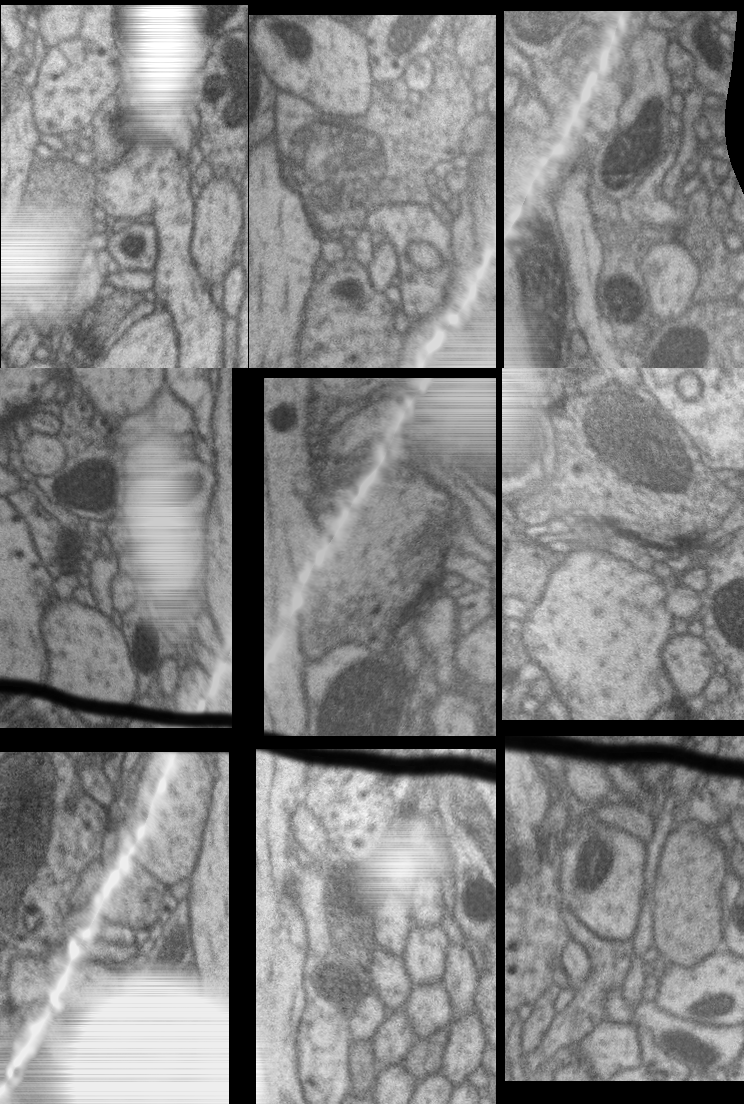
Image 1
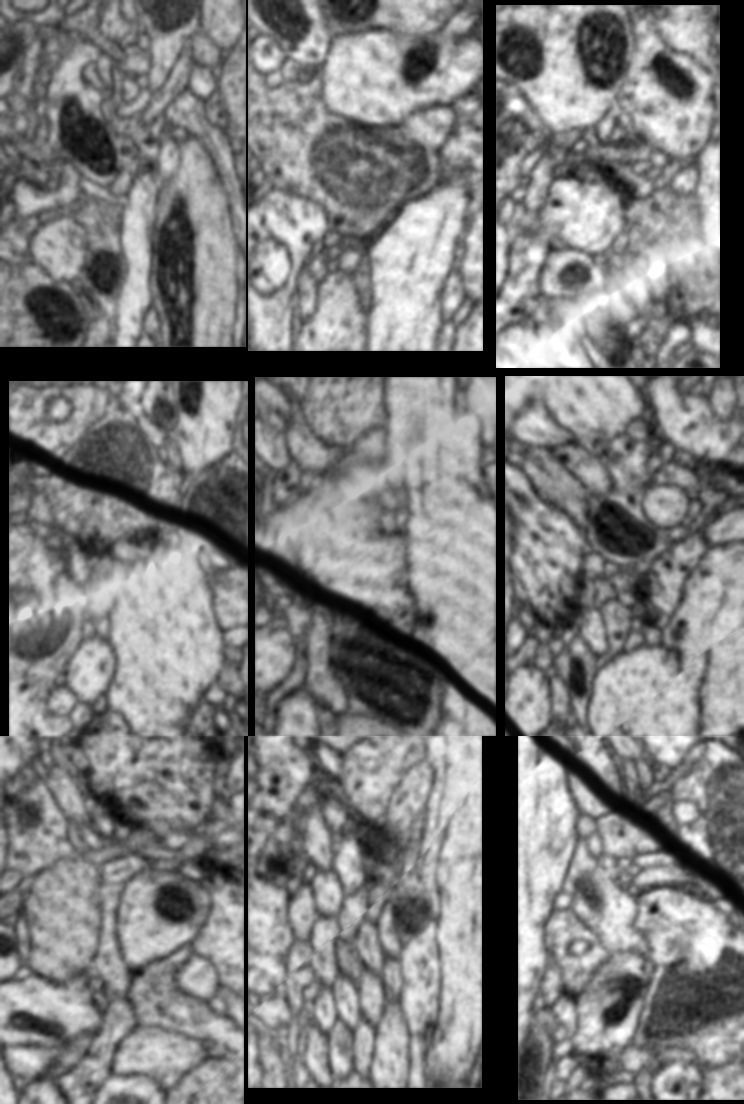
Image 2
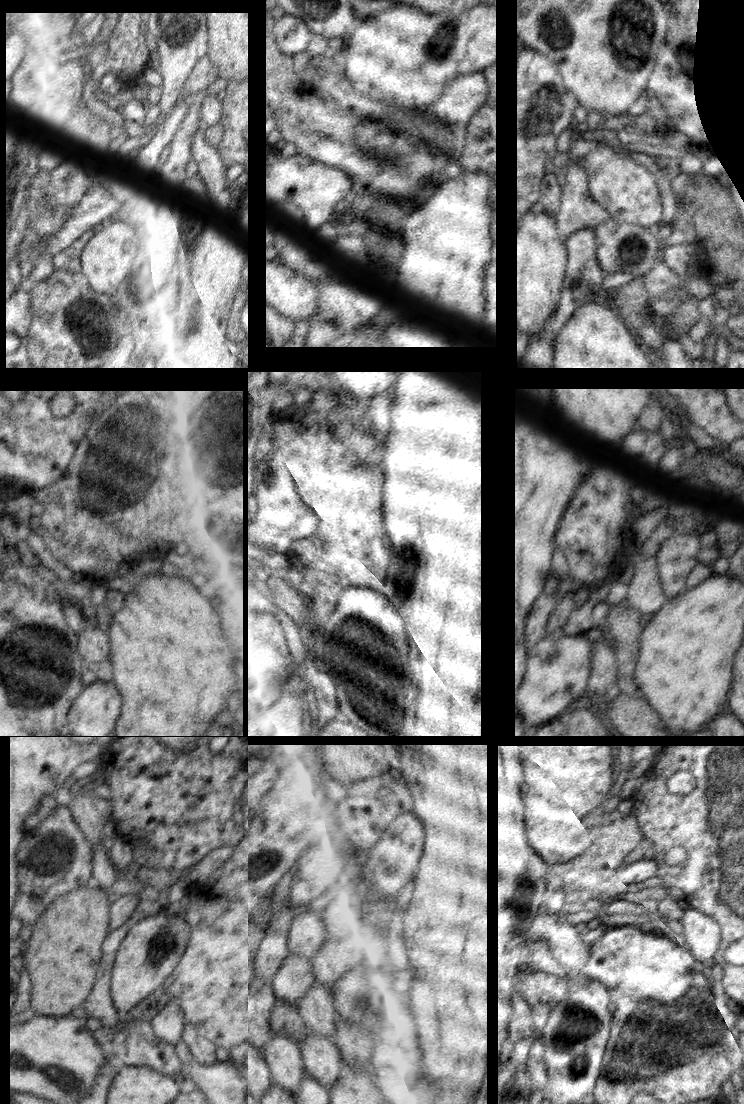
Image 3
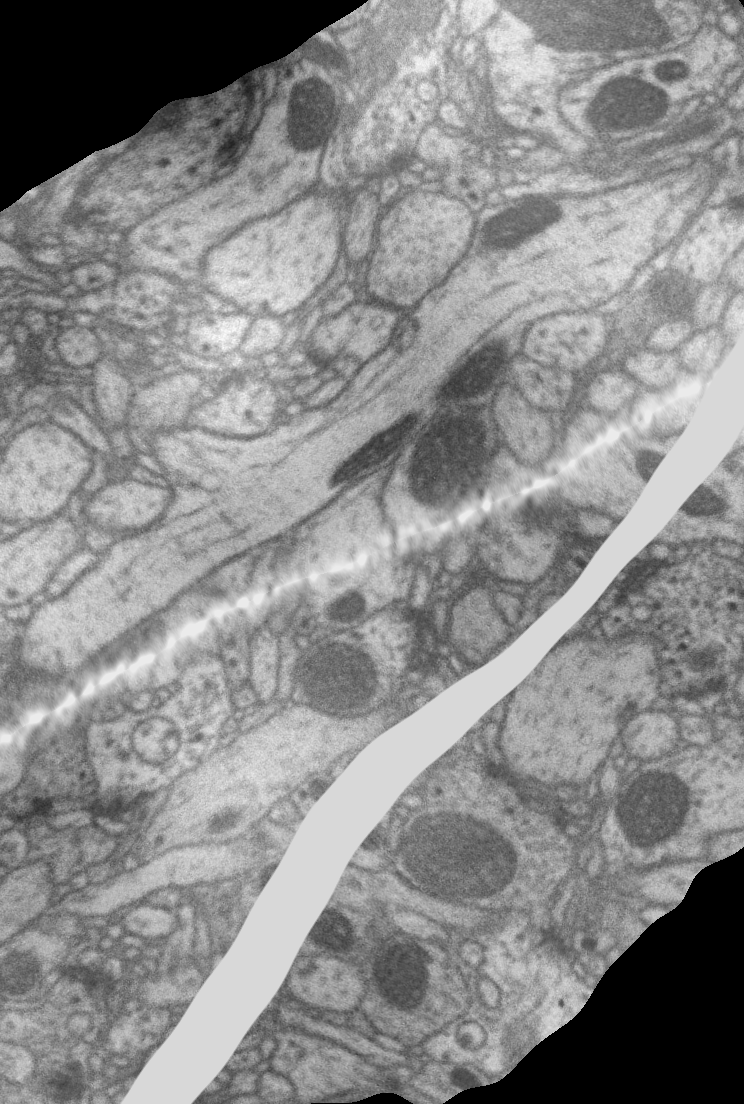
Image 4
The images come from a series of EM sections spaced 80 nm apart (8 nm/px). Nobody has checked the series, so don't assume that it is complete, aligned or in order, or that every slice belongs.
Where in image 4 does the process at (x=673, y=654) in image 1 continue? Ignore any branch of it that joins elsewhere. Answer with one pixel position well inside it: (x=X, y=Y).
(x=649, y=734)

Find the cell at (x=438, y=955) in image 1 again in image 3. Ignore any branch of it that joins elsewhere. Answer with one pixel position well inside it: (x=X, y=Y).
(x=306, y=934)

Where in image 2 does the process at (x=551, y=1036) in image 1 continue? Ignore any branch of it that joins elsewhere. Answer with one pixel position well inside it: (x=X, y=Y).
(x=161, y=1005)

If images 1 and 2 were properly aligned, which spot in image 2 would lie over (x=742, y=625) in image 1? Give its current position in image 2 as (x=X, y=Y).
(x=45, y=628)

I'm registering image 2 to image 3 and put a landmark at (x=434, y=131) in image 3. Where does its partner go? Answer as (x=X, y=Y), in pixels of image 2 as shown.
(x=405, y=160)

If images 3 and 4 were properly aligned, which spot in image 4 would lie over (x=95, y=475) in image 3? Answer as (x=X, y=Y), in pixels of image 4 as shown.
(x=493, y=877)

